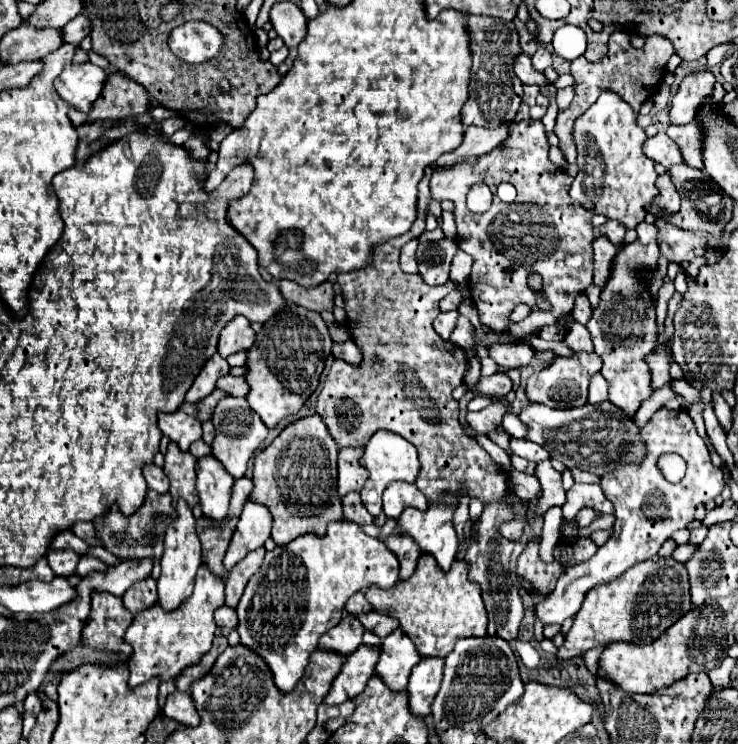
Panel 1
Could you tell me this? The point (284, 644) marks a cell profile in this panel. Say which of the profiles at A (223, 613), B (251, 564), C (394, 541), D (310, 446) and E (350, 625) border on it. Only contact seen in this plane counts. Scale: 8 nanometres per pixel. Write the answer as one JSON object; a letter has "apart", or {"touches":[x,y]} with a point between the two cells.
{"A":{"touches":[237,616]},"B":{"touches":[248,579]},"C":{"touches":[395,556]},"D":{"touches":[311,533]},"E":{"touches":[329,628]}}

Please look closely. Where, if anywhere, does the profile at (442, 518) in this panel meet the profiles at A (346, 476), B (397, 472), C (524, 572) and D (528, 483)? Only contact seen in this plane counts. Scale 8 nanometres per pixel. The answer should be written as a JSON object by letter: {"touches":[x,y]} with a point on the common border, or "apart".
{"A":"apart","B":"apart","C":"apart","D":"apart"}

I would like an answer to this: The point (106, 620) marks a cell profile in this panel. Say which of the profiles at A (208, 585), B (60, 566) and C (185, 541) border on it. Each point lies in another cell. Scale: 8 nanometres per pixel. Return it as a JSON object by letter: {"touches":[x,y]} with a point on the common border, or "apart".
{"A":{"touches":[125,633]},"B":"apart","C":"apart"}

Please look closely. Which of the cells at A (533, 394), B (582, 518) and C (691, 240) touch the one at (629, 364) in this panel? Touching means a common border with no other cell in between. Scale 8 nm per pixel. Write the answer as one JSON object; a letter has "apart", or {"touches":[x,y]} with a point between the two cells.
{"A":{"touches":[600,359]},"B":"apart","C":{"touches":[656,238]}}

